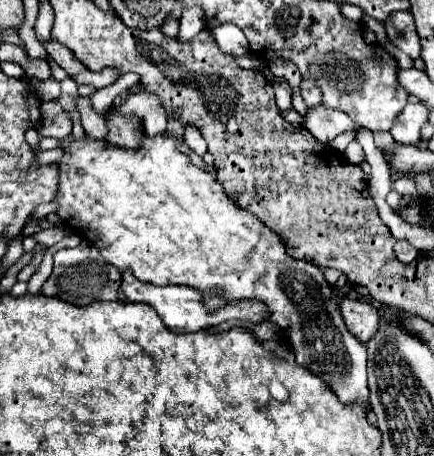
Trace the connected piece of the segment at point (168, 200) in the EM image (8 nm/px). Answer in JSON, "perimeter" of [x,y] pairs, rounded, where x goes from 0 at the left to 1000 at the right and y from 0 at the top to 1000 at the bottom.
{"perimeter":[[[362,298],[329,303],[325,325],[288,329],[242,307],[196,311],[145,307],[150,342],[131,355],[141,399],[127,439],[136,443],[131,469],[154,496],[177,496],[191,522],[210,526],[233,561],[270,592],[302,588],[306,601],[357,627],[440,627],[463,640],[477,684],[500,684],[518,667],[551,658],[601,658],[620,675],[620,706],[652,719],[671,754],[684,798],[712,807],[776,864],[790,886],[832,886],[855,899],[846,851],[846,763],[804,728],[790,706],[781,671],[767,662],[767,632],[749,614],[740,588],[712,575],[680,570],[661,557],[647,522],[606,496],[574,465],[546,456],[518,430],[495,386],[454,368],[435,346],[408,333],[408,311]]]}

